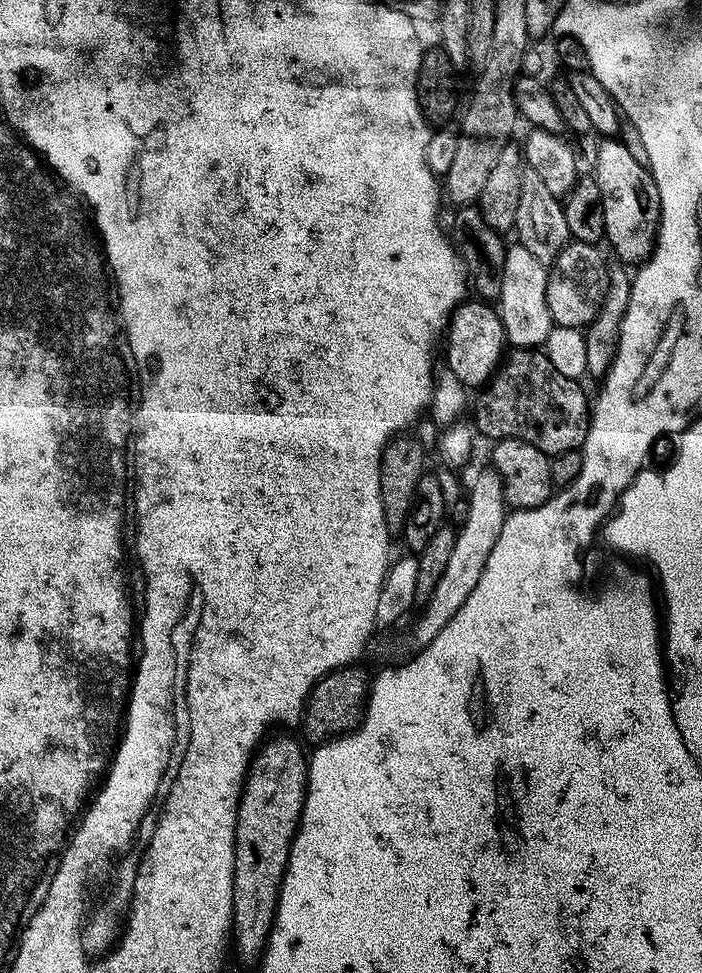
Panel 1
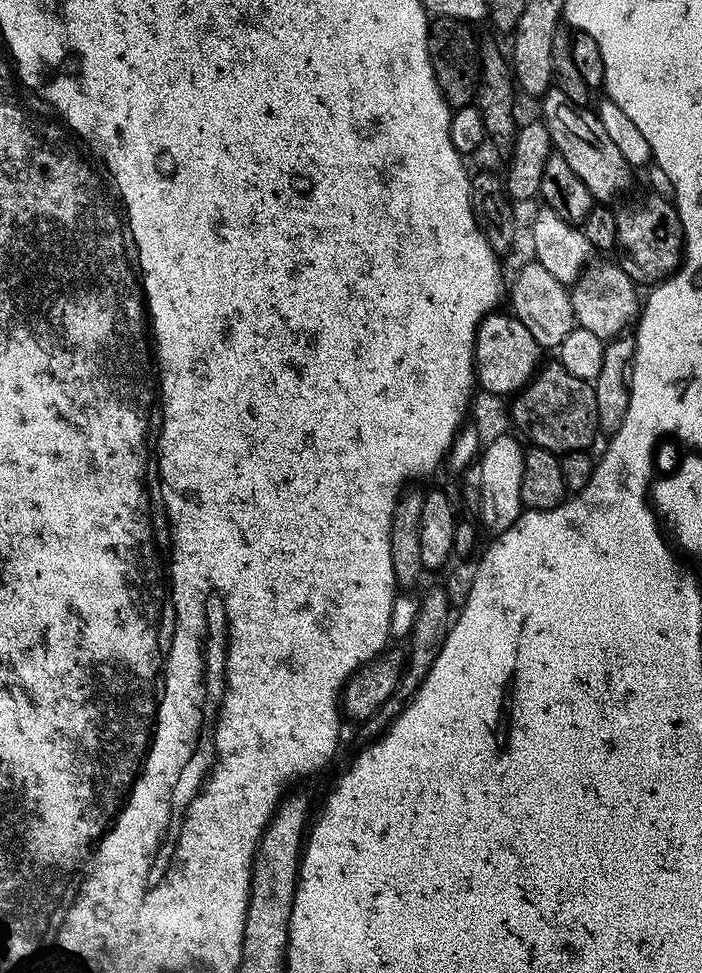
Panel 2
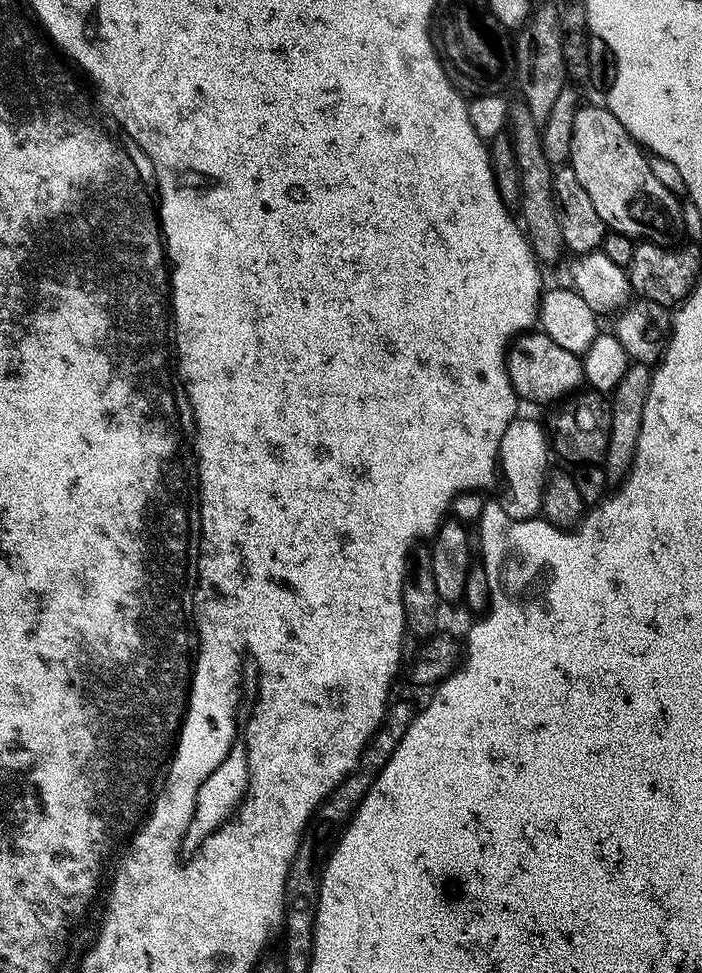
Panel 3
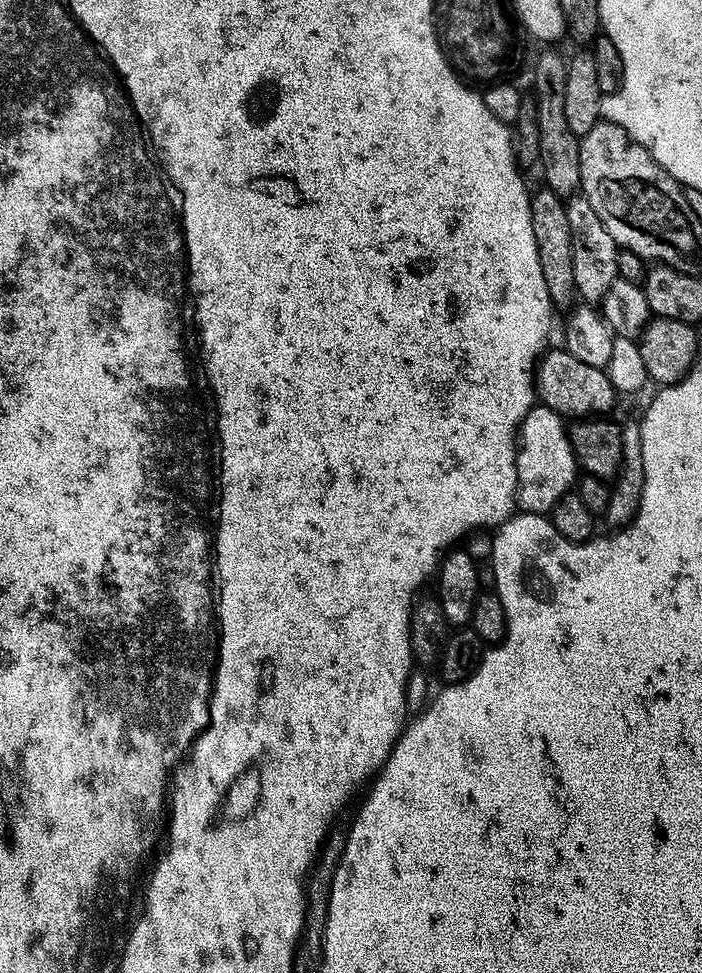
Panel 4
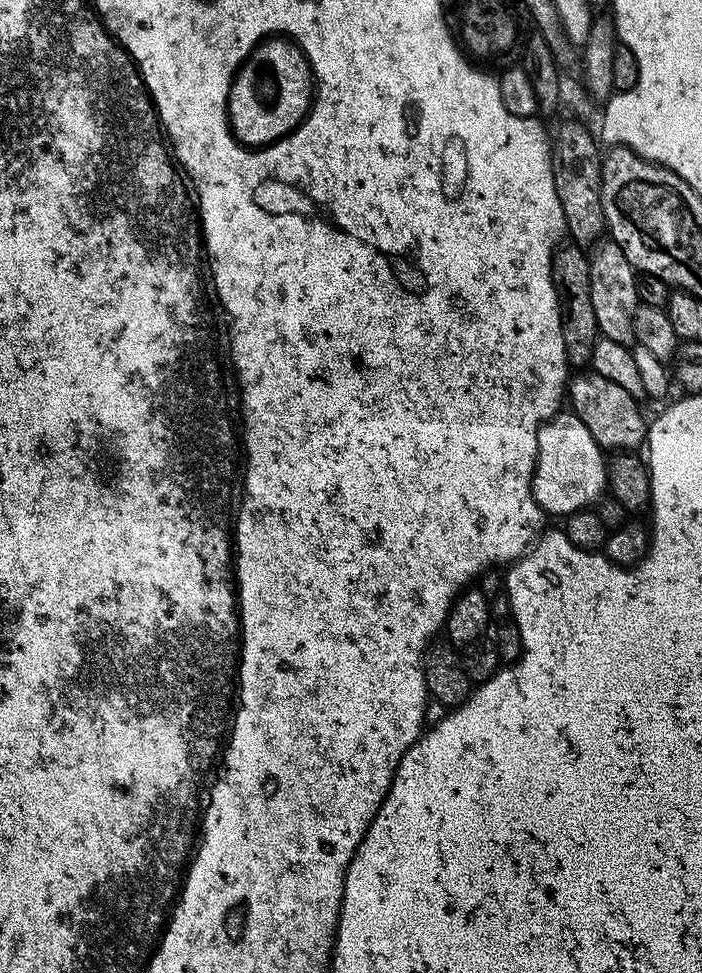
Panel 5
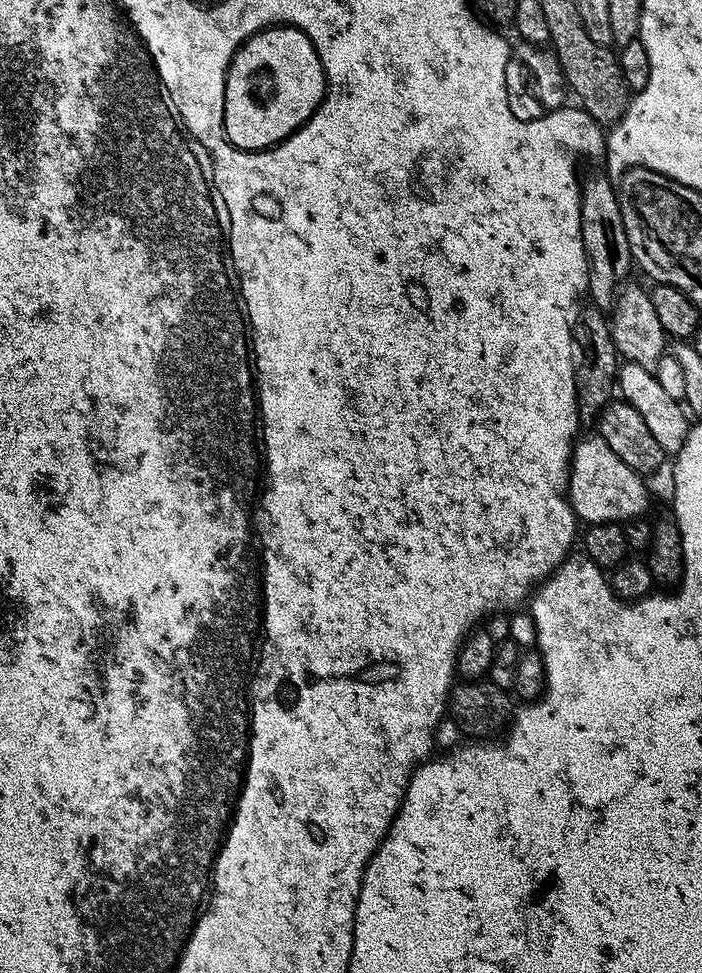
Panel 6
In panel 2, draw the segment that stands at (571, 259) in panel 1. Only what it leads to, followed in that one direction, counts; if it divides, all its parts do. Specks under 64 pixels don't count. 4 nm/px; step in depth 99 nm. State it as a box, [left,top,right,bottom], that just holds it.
[570,263,642,342]

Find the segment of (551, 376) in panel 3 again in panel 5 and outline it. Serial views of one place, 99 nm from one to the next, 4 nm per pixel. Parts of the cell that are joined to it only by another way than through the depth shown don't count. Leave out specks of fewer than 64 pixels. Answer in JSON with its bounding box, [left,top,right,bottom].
[566,370,648,450]

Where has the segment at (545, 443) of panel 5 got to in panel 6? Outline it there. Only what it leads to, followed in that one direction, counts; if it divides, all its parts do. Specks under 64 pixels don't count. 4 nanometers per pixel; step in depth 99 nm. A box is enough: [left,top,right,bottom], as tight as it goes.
[568,434,648,525]

